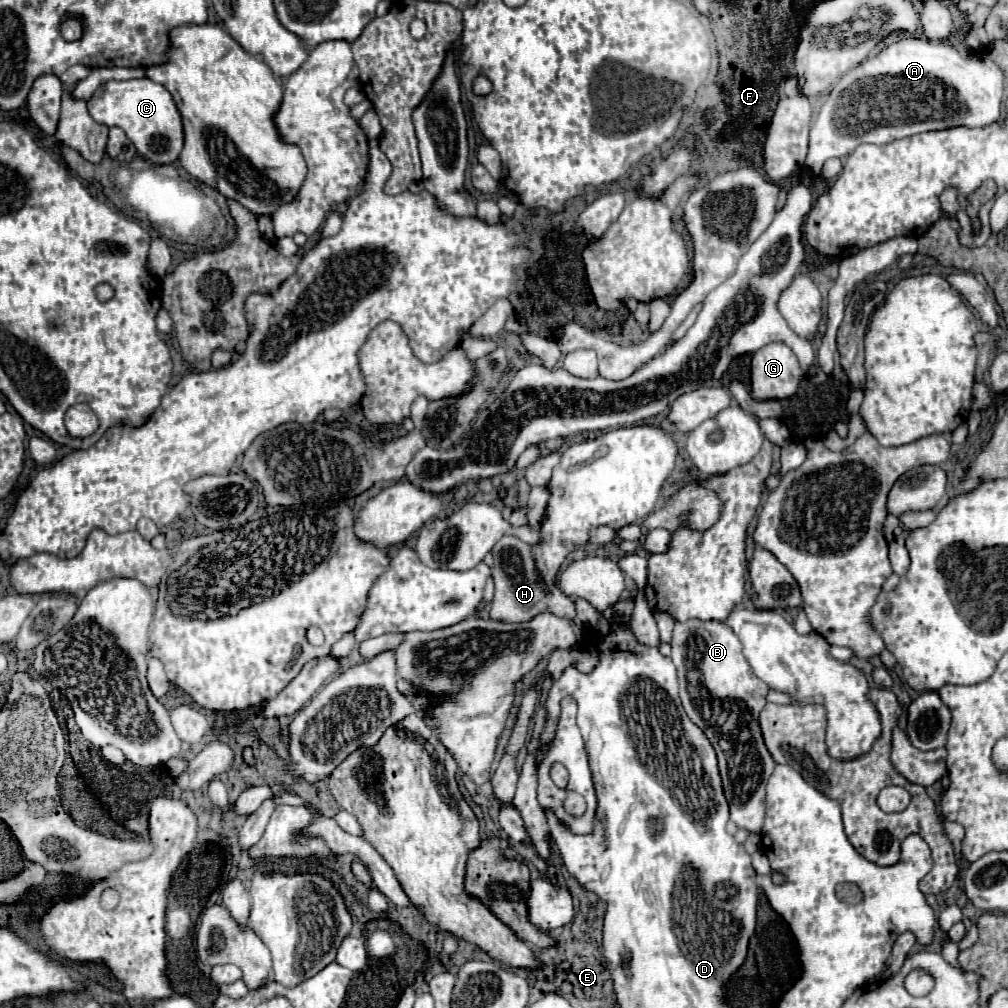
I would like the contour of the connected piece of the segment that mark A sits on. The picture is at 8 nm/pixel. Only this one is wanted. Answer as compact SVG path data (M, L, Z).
M918 37L900 39L848 71L832 89L810 129L810 151L806 157L806 165L814 175L818 175L826 159L846 157L862 143L886 145L894 139L910 137L916 133L942 131L960 125L988 127L1000 121L1002 95L1004 73L988 55L962 57L950 43L930 43L928 39Z

